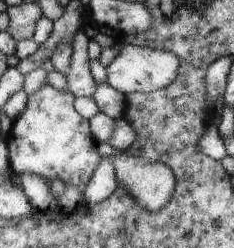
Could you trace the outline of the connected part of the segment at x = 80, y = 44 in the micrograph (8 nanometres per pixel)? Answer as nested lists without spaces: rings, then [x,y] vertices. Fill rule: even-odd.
[[[81,30],[75,39],[73,39],[71,49],[72,55],[70,59],[69,72],[65,79],[69,92],[75,97],[92,97],[95,95],[96,82],[91,71],[91,59],[89,51],[89,43],[91,38],[85,31]]]

